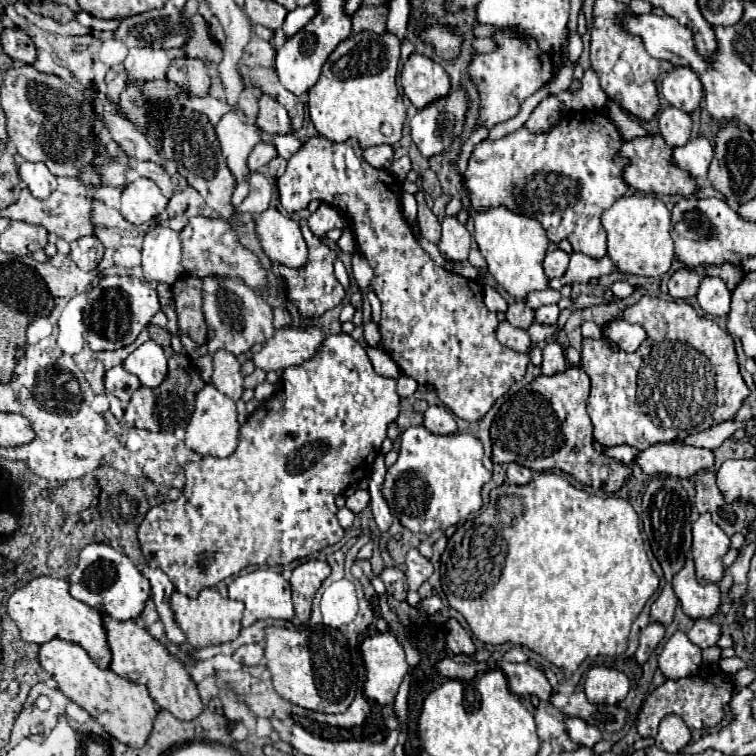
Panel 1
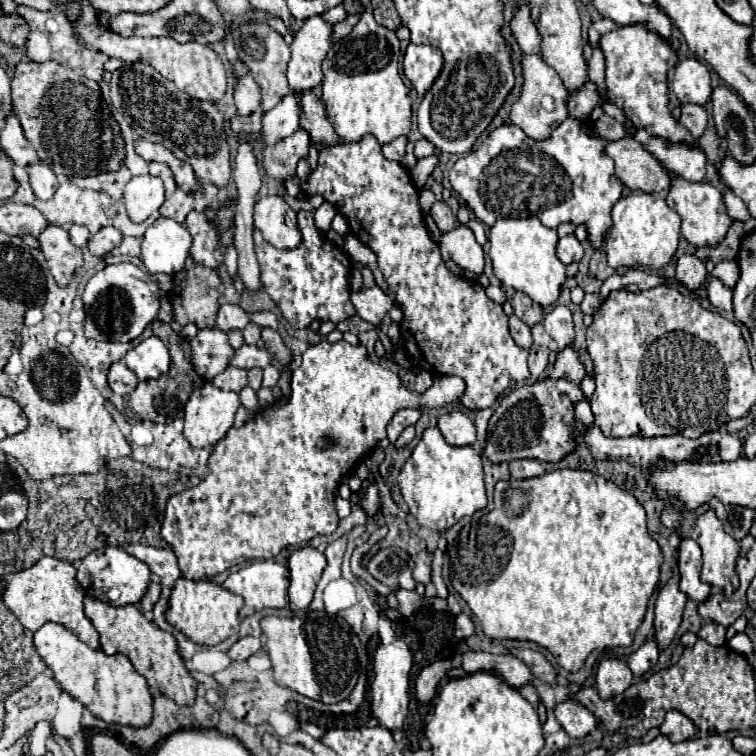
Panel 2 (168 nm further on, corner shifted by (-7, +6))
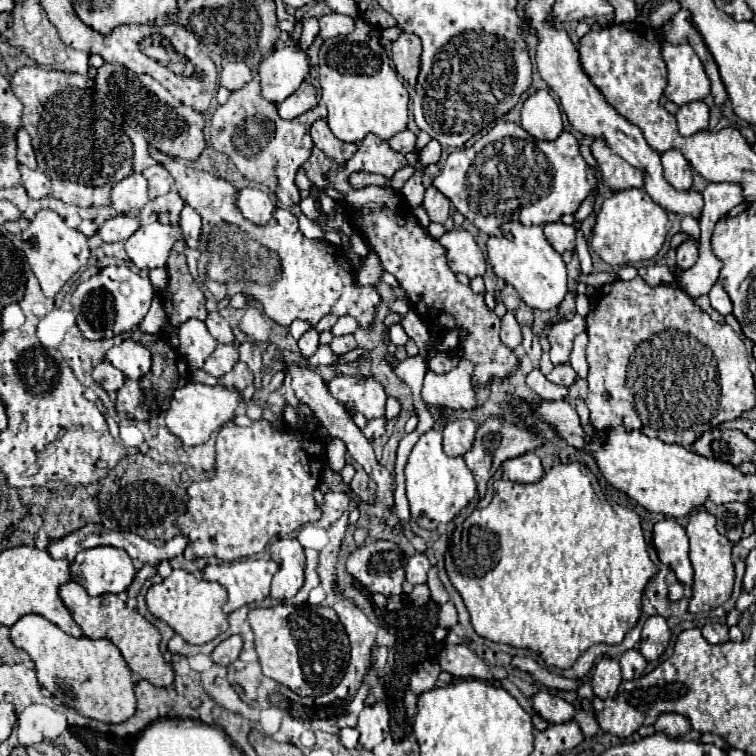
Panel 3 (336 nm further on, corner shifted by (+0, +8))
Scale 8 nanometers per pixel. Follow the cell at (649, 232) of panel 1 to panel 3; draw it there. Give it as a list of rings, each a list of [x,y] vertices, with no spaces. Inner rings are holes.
[[[626,189],[614,193],[602,203],[600,213],[596,215],[592,249],[594,253],[612,267],[624,267],[628,263],[652,259],[664,245],[670,231],[670,221],[664,209],[644,193],[644,189]]]

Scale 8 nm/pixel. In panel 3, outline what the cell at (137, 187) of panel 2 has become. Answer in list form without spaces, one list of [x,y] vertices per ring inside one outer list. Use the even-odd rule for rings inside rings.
[[[130,173],[126,179],[118,181],[110,193],[112,207],[118,213],[136,213],[140,211],[148,199],[148,185],[146,177],[140,173]]]

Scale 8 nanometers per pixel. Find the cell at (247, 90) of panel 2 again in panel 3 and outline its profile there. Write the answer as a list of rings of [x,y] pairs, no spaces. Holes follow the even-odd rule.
[[[244,61],[226,63],[220,73],[220,85],[226,87],[228,91],[242,89],[248,81],[252,81],[252,71],[248,69],[248,65]]]

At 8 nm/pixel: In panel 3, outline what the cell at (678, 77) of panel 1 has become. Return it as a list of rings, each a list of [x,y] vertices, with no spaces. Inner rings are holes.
[[[662,43],[662,55],[668,65],[668,85],[664,89],[668,101],[684,105],[710,93],[710,79],[690,45]]]

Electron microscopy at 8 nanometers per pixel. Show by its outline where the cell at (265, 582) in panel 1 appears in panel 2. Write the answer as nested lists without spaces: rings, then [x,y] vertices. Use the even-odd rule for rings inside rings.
[[[253,561],[251,565],[231,573],[223,589],[229,589],[245,599],[245,605],[239,611],[239,617],[247,617],[261,609],[277,609],[287,605],[287,587],[289,571],[277,561]]]

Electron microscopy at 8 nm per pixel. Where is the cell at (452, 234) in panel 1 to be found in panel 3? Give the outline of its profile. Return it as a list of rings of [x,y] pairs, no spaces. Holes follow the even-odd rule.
[[[454,229],[444,233],[438,241],[444,247],[448,267],[454,273],[464,273],[468,277],[484,275],[486,261],[472,233],[468,233],[466,229]]]

